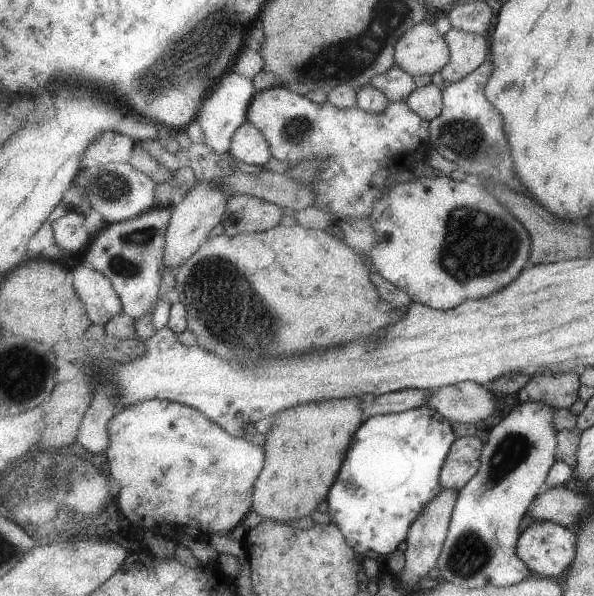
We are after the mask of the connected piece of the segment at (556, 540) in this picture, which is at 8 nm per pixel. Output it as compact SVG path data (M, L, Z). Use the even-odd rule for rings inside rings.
M535 520L522 533L517 554L529 566L531 572L545 578L563 579L577 556L577 534L571 532L567 526L561 526L551 520Z

